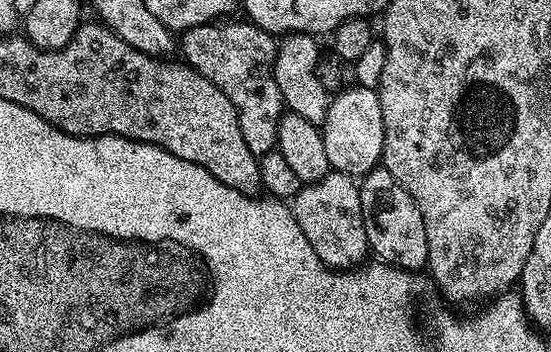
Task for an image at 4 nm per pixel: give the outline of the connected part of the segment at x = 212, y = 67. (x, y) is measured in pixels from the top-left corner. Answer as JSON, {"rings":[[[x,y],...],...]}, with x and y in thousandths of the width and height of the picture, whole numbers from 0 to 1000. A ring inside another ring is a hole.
{"rings":[[[417,54],[408,65],[383,65],[379,71],[358,71],[347,82],[328,85],[327,94],[327,151],[330,145],[336,182],[343,185],[347,196],[354,196],[363,213],[370,213],[370,224],[377,224],[392,247],[399,247],[399,259],[407,259],[407,270],[414,270],[414,281],[421,281],[421,304],[428,304],[432,318],[432,347],[436,349],[436,384],[443,384],[443,406],[450,406],[450,429],[457,429],[463,446],[475,446],[483,435],[499,432],[505,409],[505,364],[515,318],[512,293],[512,273],[508,270],[508,247],[501,247],[501,213],[497,210],[497,170],[505,153],[505,116],[499,97],[483,94],[477,82],[465,68],[456,65],[452,57],[437,54],[439,60],[425,60],[432,54]]]}

